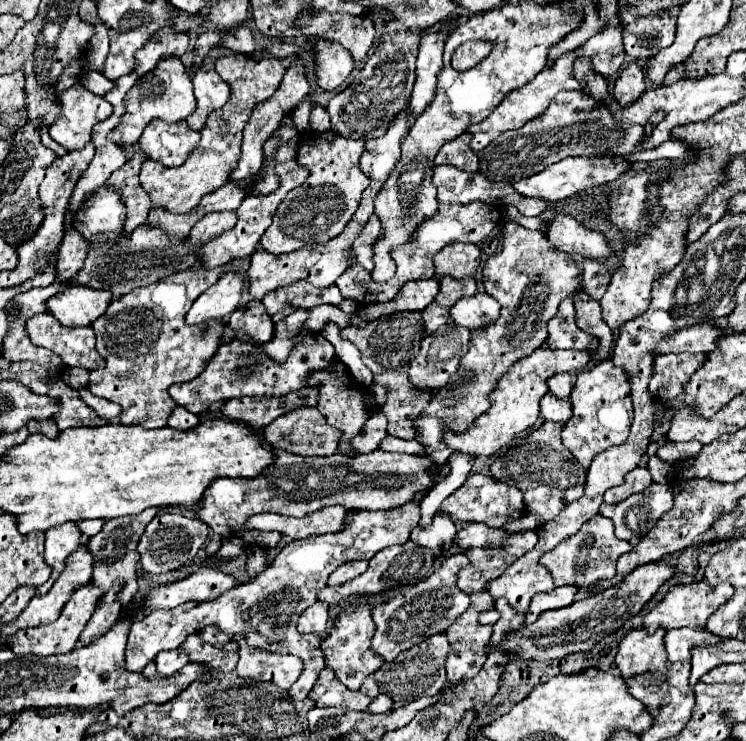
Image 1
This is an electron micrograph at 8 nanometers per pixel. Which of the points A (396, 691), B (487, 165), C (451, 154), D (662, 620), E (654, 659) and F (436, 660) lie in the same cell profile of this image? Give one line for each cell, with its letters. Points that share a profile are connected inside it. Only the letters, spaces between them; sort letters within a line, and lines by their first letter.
A F
B
C
D
E

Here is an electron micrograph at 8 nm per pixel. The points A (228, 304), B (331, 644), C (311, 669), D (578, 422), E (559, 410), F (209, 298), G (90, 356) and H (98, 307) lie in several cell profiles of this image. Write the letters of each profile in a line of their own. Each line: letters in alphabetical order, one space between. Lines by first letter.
A F
B
C
D
E
G
H

